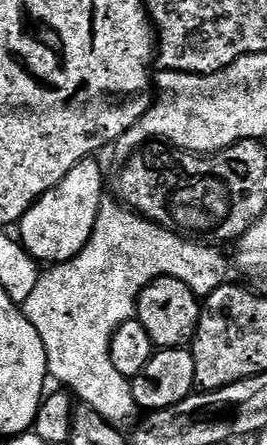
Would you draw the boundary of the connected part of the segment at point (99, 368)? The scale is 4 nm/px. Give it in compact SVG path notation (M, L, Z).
M101 210L83 250L74 258L47 268L22 306L25 318L30 320L38 335L42 337L47 353L49 376L60 382L57 384L70 390L78 399L80 397L87 408L96 411L113 425L124 425L124 422L138 411L131 380L117 370L112 361L111 351L115 331L126 320L135 316L139 296L155 283L157 278L170 278L182 281L197 298L204 299L227 280L215 248L196 244L135 212L123 210Z

